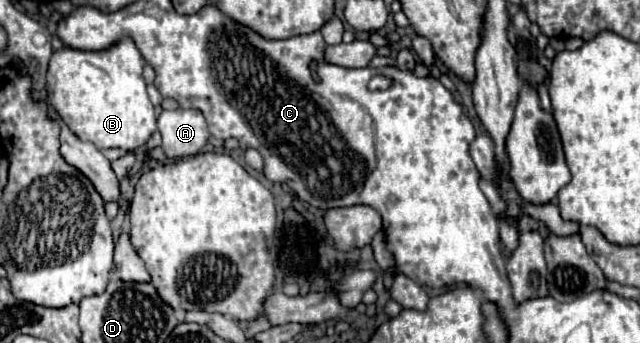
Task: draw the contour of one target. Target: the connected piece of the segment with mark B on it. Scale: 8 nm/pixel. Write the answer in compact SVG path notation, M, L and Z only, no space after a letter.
M123 39L105 51L77 51L69 47L55 51L47 69L47 93L49 93L49 103L57 109L65 125L81 141L89 141L97 149L121 147L133 151L145 145L147 139L157 129L155 109L149 101L143 81L143 55L133 43L133 39Z

